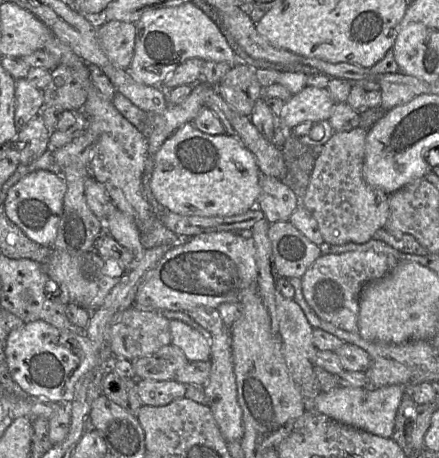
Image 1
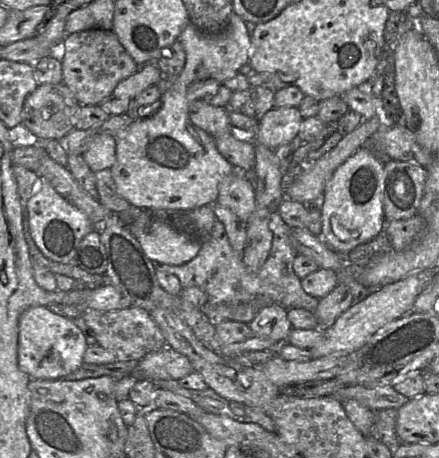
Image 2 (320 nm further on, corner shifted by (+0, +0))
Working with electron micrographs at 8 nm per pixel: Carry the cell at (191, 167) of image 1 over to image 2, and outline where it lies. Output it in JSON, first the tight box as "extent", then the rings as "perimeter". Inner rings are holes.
{"extent":[111,12,251,210],"perimeter":[[[235,12],[231,15],[226,27],[215,34],[208,34],[197,29],[192,23],[186,25],[186,27],[181,32],[178,40],[180,40],[186,54],[186,60],[184,67],[180,74],[173,80],[167,83],[167,85],[162,90],[160,98],[160,107],[155,113],[139,118],[133,121],[124,131],[120,132],[116,139],[116,161],[111,167],[111,174],[114,179],[117,192],[120,196],[125,198],[131,205],[143,208],[143,209],[169,209],[169,210],[191,210],[202,205],[206,205],[210,202],[216,203],[218,196],[218,186],[227,175],[231,174],[234,170],[234,166],[226,161],[226,159],[219,153],[215,144],[215,138],[206,133],[201,128],[195,126],[189,118],[189,106],[191,102],[196,99],[204,99],[207,93],[211,93],[218,86],[223,84],[226,79],[232,78],[238,72],[241,66],[245,63],[249,63],[250,51],[251,51],[251,34],[245,26],[245,21],[241,16]]]}

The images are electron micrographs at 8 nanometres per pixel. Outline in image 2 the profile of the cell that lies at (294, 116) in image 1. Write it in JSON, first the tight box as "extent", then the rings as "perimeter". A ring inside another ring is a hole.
{"extent":[253,107,302,149],"perimeter":[[[273,107],[257,124],[253,141],[270,149],[296,142],[302,120],[297,107]]]}

